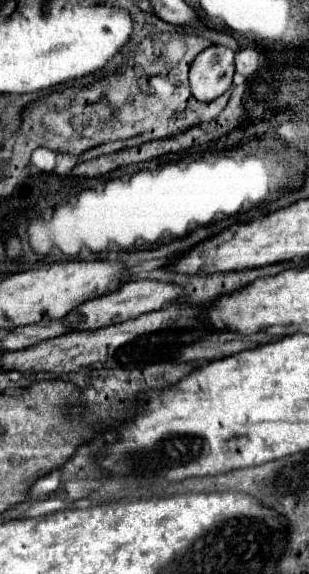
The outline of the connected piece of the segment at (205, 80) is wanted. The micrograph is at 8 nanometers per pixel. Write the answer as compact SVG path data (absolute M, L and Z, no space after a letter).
M210 46L202 50L190 66L190 90L200 102L222 96L232 86L234 50L226 46Z

